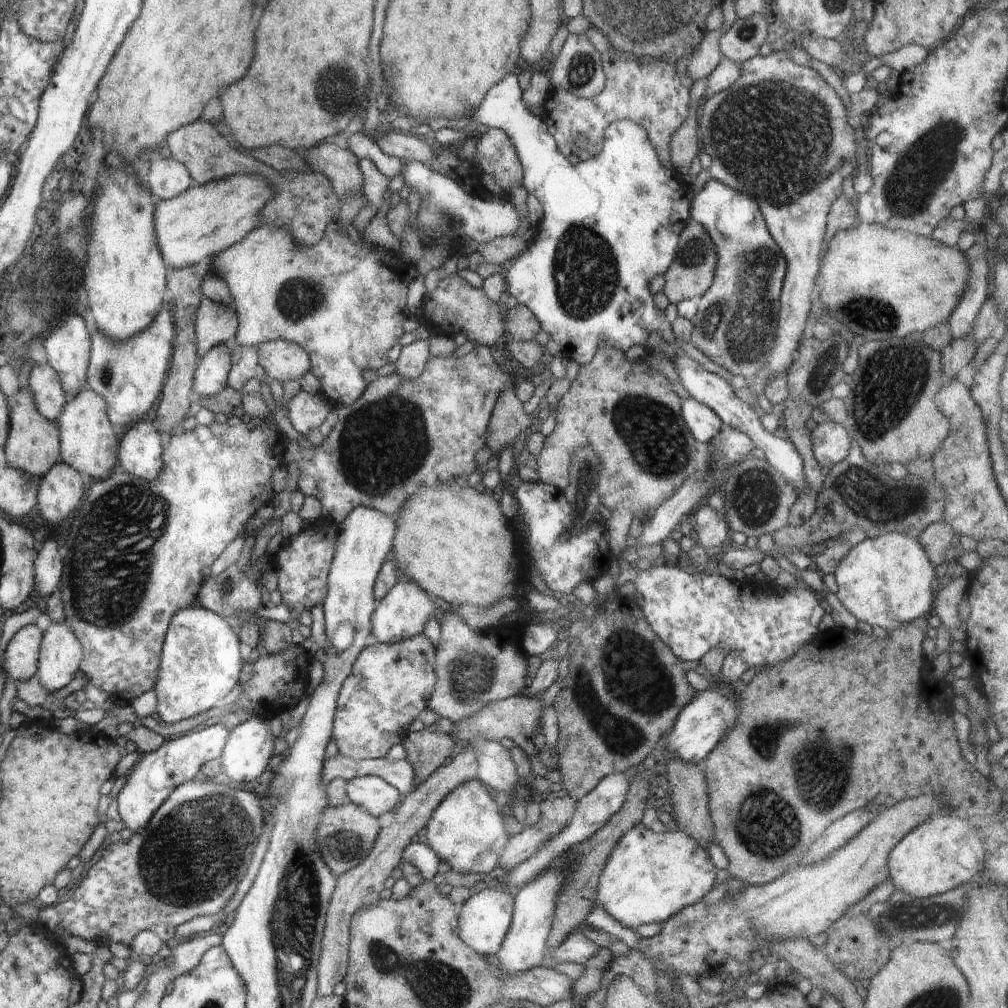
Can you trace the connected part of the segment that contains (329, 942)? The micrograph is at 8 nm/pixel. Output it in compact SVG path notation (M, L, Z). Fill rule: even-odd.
M469 745L453 758L451 764L438 768L424 783L408 794L401 796L396 806L396 817L392 823L382 826L378 838L374 842L370 854L364 858L360 865L340 874L336 877L334 892L328 902L326 923L322 932L321 954L317 969L317 997L333 995L336 984L343 981L348 972L348 940L350 940L350 918L356 910L372 907L381 900L381 892L385 889L384 884L391 876L393 869L399 867L402 852L411 844L412 838L426 827L432 812L446 799L450 792L454 792L464 782L477 779L478 762L474 746Z

